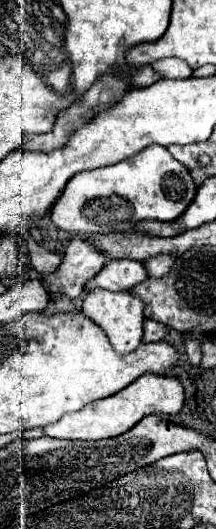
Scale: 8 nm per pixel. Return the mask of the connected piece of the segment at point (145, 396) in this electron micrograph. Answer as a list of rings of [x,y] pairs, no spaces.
[[[143,375],[143,379],[137,379],[123,391],[101,399],[99,403],[91,403],[91,407],[85,407],[77,413],[67,413],[59,423],[47,425],[45,435],[53,439],[69,439],[69,441],[99,441],[99,439],[111,439],[117,437],[131,427],[135,427],[145,415],[151,413],[167,413],[175,415],[181,411],[185,401],[183,387],[177,381],[177,377],[169,375]]]

